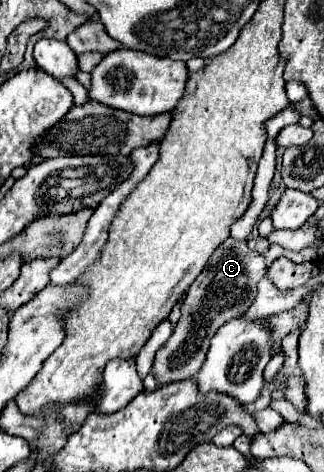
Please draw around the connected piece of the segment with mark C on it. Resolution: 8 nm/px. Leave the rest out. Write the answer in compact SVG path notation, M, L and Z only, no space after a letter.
M228 237L210 257L204 271L196 277L196 281L188 289L188 297L182 303L182 317L176 323L174 335L168 339L168 343L156 353L154 359L154 375L158 379L158 385L170 383L170 381L182 381L192 379L198 369L204 363L204 357L210 347L212 335L224 325L226 321L240 317L256 299L256 285L266 275L268 265L276 259L276 251L270 259L270 255L260 255L248 249L246 241L238 241Z

